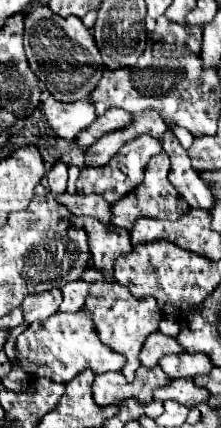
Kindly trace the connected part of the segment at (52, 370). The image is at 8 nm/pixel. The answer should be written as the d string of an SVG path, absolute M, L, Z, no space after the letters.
M78 310L76 314L56 312L48 320L36 320L36 324L30 324L18 338L16 338L16 362L26 370L26 374L32 378L46 376L54 382L70 382L74 376L78 376L84 370L92 370L94 374L120 370L124 366L124 356L106 348L96 332L92 318Z

